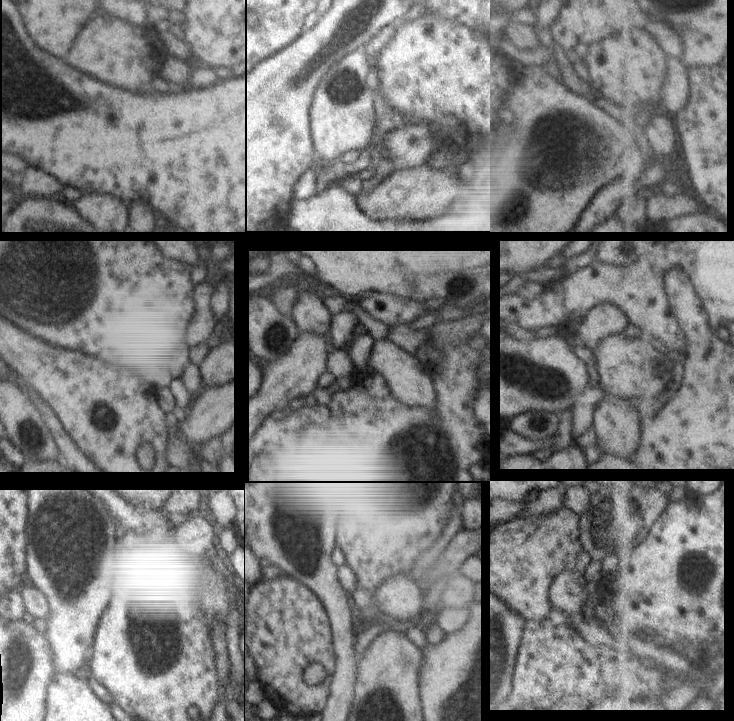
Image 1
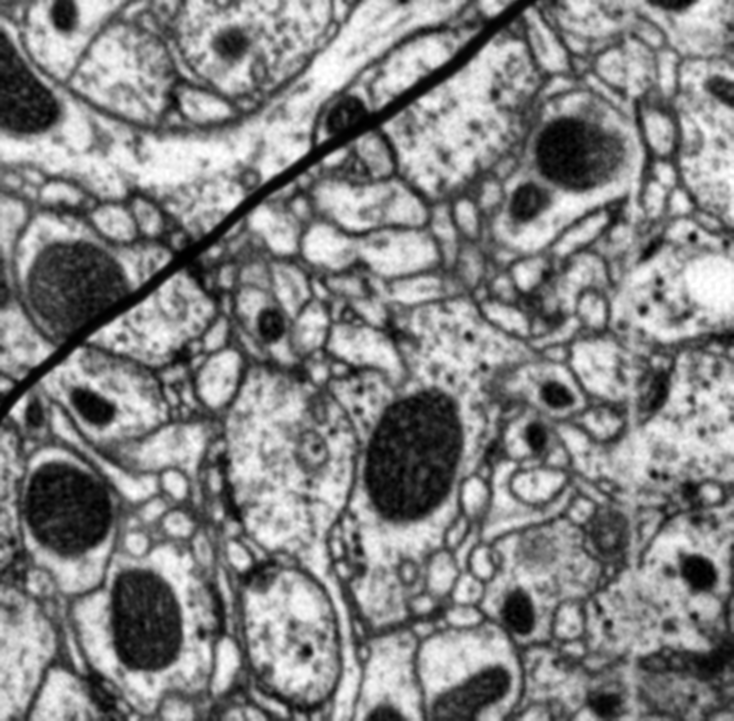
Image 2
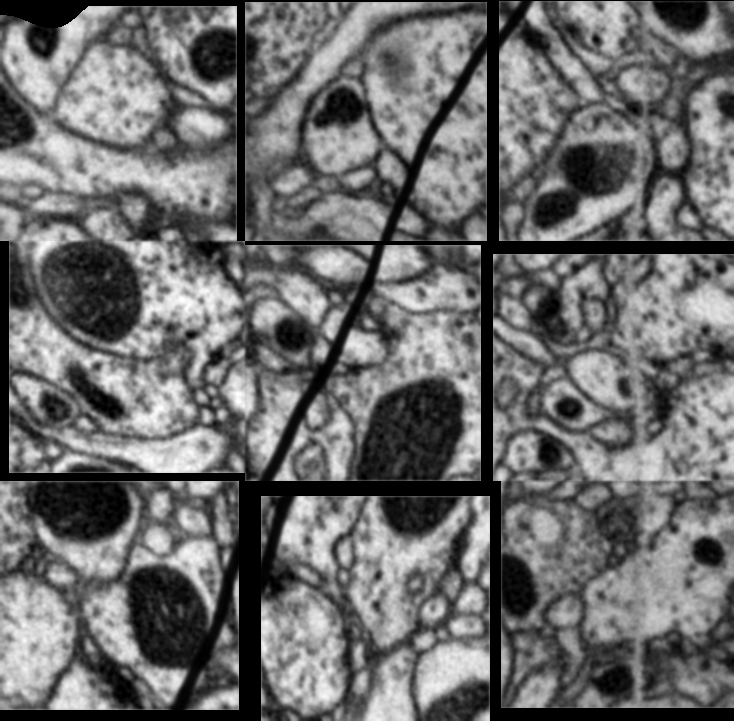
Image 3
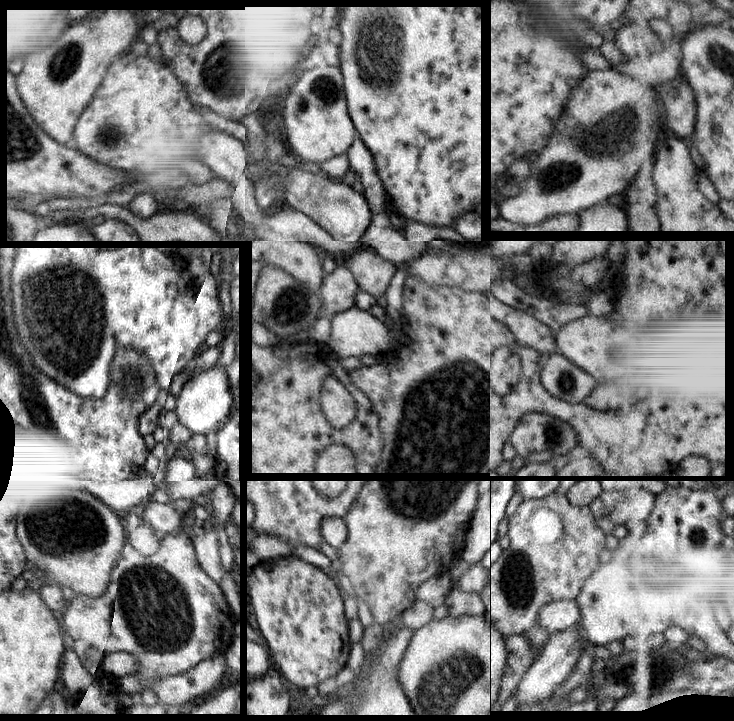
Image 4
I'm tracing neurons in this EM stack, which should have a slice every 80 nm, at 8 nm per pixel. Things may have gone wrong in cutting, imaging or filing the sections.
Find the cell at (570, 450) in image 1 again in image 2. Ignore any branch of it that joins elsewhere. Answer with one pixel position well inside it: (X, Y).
(534, 488)

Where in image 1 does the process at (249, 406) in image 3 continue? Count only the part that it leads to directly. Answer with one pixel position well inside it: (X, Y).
(225, 363)

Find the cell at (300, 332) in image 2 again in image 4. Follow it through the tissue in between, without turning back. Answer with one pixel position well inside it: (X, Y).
(338, 292)

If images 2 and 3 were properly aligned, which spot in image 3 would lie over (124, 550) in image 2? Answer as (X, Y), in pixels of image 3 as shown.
(143, 546)

